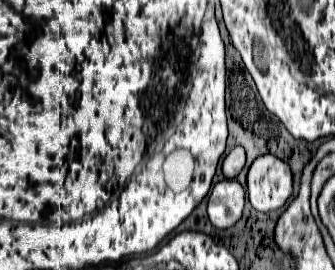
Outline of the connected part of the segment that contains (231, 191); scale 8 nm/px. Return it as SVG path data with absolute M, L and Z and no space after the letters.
M223 179L215 183L207 197L207 213L217 229L233 227L243 211L245 191L235 179Z

